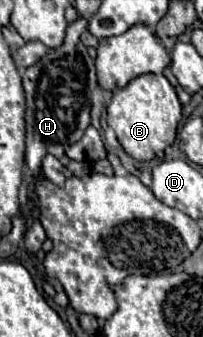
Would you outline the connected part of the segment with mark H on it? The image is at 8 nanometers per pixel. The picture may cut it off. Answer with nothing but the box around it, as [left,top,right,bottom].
[23,17,97,173]

